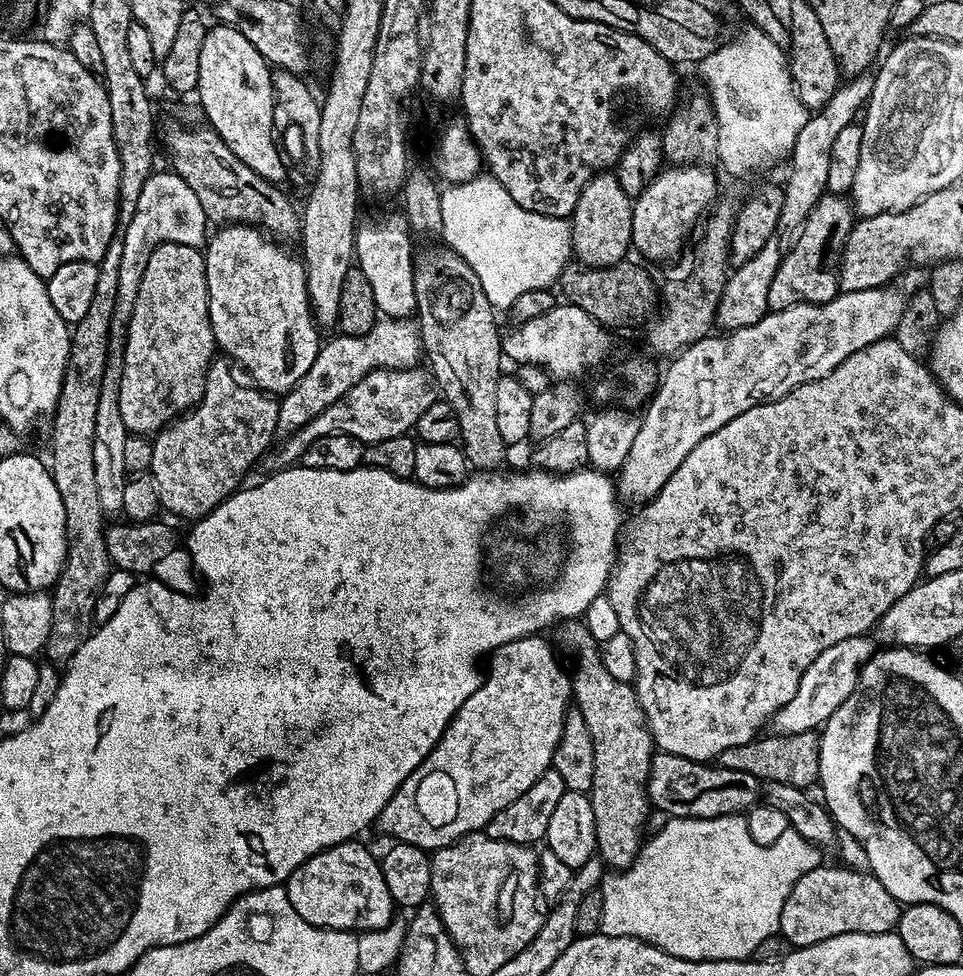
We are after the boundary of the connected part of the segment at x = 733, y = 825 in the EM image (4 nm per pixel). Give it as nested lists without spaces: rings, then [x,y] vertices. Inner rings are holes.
[[[743,815],[722,818],[674,816],[663,822],[665,824],[653,836],[651,833],[629,868],[613,871],[600,881],[600,932],[605,936],[645,940],[666,954],[683,960],[749,959],[766,938],[779,933],[782,906],[786,898],[790,898],[794,882],[822,864],[821,849],[791,830],[770,846],[754,842]]]

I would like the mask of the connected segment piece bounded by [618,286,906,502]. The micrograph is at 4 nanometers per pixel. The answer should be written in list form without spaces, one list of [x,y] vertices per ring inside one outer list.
[[[885,286],[840,292],[825,304],[795,304],[786,310],[769,311],[767,316],[754,322],[754,326],[742,326],[733,332],[720,334],[724,336],[706,335],[671,357],[669,364],[672,365],[665,372],[663,369],[656,391],[640,416],[640,429],[634,437],[634,446],[630,446],[630,454],[626,454],[626,462],[619,470],[619,491],[639,502],[651,500],[662,490],[670,474],[682,466],[686,454],[702,442],[702,438],[714,434],[714,430],[726,426],[726,422],[738,418],[738,414],[754,406],[774,402],[806,382],[826,378],[826,374],[842,366],[850,354],[858,354],[874,342],[889,339],[896,331],[906,303],[905,293],[895,292],[894,289]]]

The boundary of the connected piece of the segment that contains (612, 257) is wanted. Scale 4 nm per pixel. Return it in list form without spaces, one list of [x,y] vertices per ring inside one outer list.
[[[611,171],[599,172],[582,190],[574,206],[572,226],[572,251],[581,265],[589,268],[608,267],[623,261],[632,248],[632,202]]]

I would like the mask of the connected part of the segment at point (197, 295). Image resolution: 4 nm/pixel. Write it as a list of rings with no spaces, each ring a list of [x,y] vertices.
[[[180,244],[158,246],[146,265],[133,316],[128,324],[124,348],[118,403],[122,421],[129,433],[151,437],[181,414],[196,407],[208,384],[208,368],[217,351],[212,323],[208,317],[208,287],[204,252],[200,248]]]

